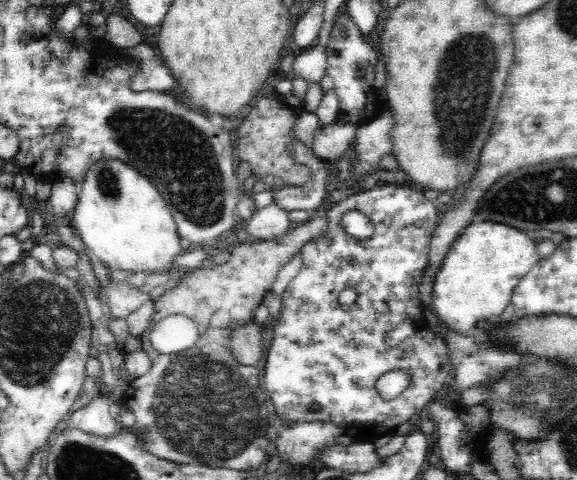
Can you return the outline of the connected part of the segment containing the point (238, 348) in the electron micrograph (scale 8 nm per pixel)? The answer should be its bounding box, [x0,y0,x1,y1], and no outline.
[231,323,264,366]

